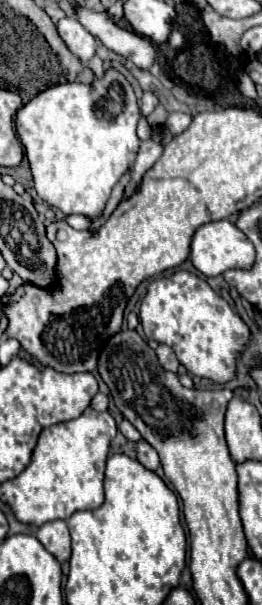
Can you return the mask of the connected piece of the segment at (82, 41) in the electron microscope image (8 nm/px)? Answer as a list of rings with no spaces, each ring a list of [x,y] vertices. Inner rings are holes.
[[[64,17],[56,23],[58,33],[66,47],[82,61],[88,63],[96,55],[96,39],[90,31],[84,29],[84,25],[74,17]]]

